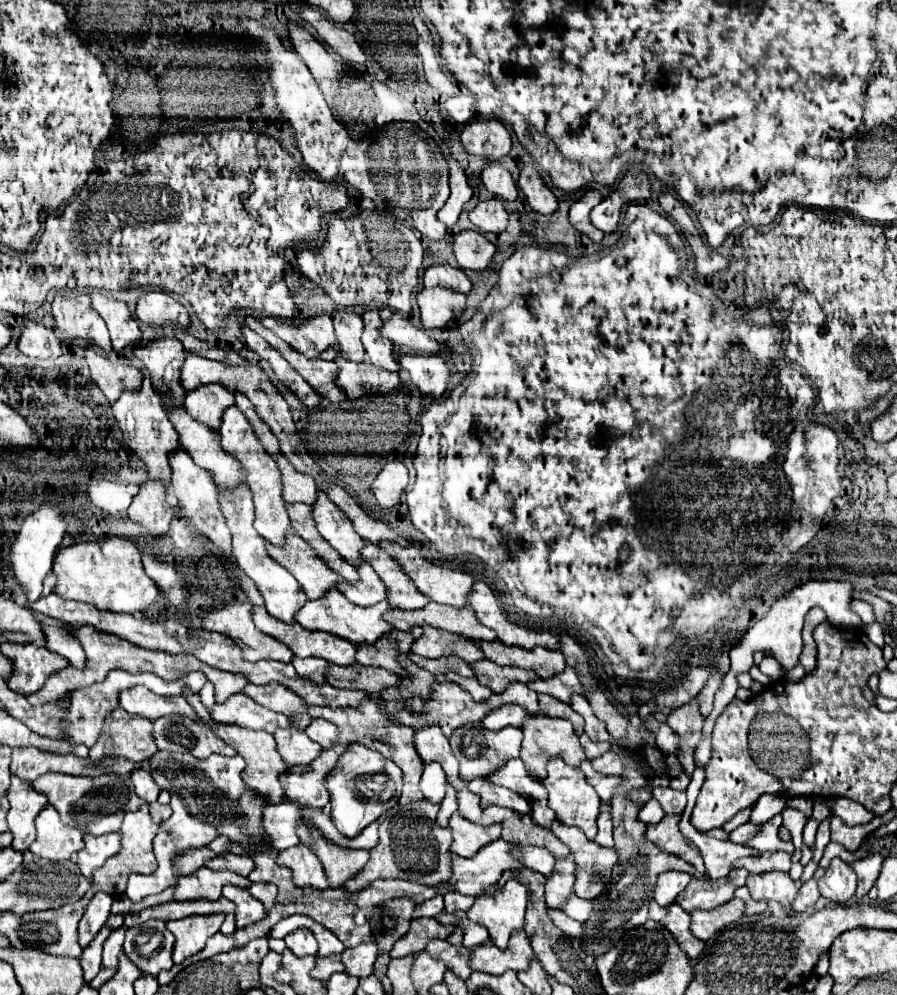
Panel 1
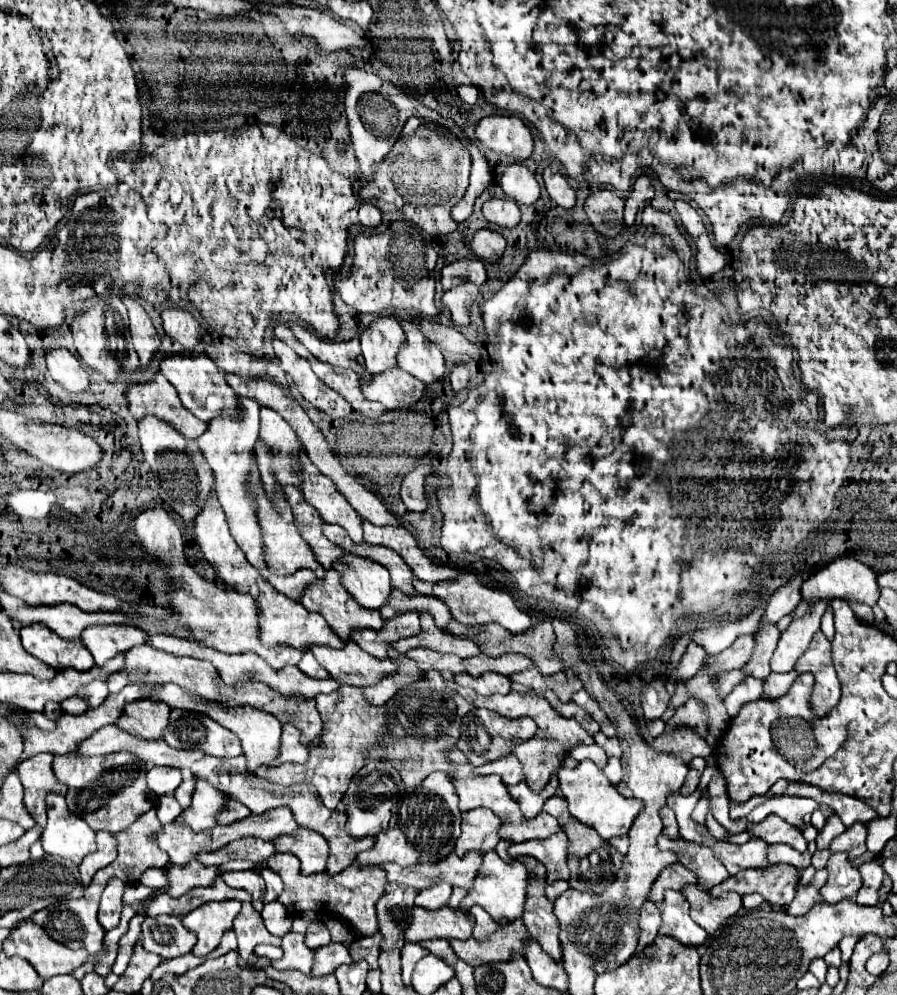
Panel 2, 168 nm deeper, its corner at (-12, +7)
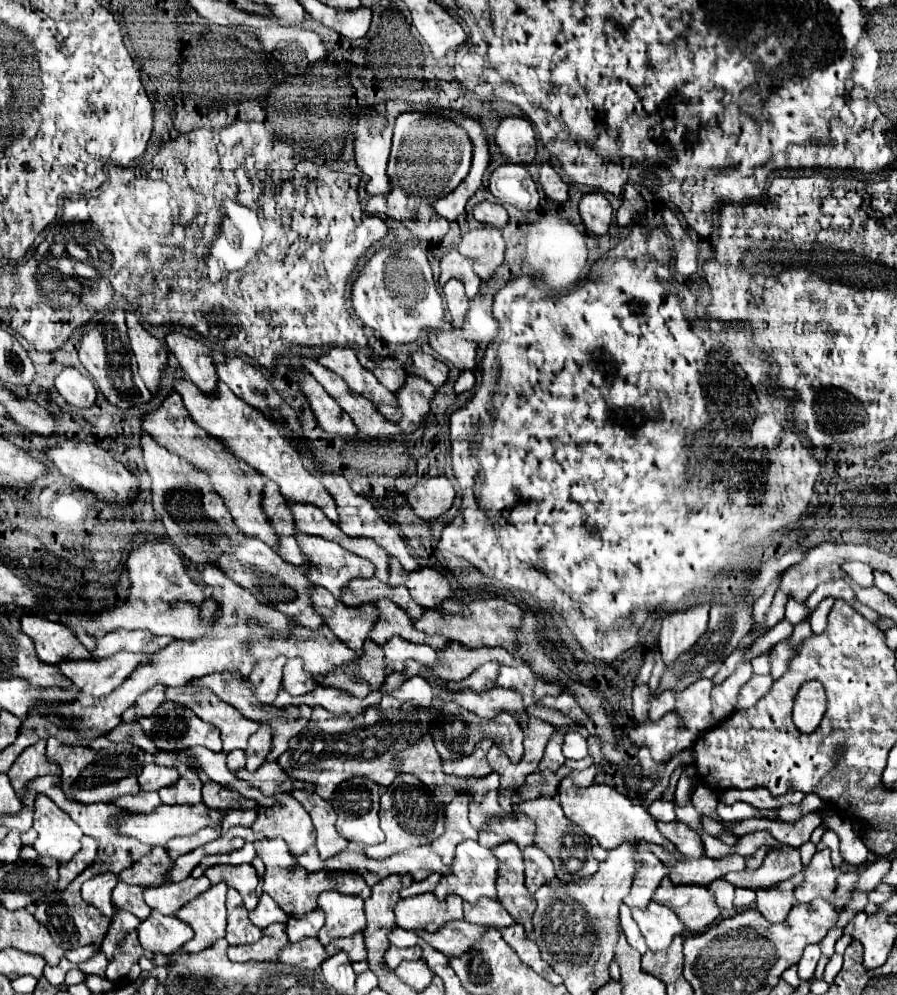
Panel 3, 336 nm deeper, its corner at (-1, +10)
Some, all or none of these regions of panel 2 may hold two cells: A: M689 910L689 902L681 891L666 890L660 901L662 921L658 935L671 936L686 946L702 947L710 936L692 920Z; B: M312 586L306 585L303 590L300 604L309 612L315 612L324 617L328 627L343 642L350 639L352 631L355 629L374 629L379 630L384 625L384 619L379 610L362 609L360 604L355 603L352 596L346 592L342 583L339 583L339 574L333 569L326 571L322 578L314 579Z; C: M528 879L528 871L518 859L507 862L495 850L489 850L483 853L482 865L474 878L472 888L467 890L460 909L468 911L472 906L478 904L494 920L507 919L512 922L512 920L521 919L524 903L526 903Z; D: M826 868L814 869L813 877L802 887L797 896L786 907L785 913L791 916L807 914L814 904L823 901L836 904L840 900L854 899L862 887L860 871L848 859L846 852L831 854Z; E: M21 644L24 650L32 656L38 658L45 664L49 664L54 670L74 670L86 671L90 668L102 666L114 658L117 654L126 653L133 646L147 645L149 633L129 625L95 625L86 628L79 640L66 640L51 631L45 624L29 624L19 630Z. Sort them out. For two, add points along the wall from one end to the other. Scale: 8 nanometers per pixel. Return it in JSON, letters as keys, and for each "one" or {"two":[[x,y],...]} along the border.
{"A":"one","B":"one","C":"one","D":{"two":[[825,868],[827,876],[826,881],[819,888],[818,896],[820,899]]},"E":{"two":[[78,641],[91,653],[95,664]]}}

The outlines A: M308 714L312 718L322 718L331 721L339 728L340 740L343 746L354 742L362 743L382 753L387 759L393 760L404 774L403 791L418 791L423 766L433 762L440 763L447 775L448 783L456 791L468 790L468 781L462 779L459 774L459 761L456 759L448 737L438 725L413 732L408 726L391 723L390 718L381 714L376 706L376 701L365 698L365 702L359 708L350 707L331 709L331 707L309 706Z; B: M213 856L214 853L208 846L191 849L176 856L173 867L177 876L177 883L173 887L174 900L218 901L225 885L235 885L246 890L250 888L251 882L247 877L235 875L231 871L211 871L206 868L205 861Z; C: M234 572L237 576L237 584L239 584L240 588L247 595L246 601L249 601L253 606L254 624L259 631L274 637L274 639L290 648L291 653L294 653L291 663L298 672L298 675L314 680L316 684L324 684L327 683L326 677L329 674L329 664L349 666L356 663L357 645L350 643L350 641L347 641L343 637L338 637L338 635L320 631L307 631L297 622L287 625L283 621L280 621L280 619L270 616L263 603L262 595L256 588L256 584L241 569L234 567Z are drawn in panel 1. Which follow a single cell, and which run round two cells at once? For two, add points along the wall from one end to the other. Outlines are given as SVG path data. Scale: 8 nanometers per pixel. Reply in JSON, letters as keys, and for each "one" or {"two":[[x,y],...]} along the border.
{"A":{"two":[[415,732],[412,735],[411,744],[418,760],[423,765]]},"B":{"two":[[204,866],[201,866],[192,874],[177,876]]},"C":{"two":[[294,656],[317,656],[329,663]]}}

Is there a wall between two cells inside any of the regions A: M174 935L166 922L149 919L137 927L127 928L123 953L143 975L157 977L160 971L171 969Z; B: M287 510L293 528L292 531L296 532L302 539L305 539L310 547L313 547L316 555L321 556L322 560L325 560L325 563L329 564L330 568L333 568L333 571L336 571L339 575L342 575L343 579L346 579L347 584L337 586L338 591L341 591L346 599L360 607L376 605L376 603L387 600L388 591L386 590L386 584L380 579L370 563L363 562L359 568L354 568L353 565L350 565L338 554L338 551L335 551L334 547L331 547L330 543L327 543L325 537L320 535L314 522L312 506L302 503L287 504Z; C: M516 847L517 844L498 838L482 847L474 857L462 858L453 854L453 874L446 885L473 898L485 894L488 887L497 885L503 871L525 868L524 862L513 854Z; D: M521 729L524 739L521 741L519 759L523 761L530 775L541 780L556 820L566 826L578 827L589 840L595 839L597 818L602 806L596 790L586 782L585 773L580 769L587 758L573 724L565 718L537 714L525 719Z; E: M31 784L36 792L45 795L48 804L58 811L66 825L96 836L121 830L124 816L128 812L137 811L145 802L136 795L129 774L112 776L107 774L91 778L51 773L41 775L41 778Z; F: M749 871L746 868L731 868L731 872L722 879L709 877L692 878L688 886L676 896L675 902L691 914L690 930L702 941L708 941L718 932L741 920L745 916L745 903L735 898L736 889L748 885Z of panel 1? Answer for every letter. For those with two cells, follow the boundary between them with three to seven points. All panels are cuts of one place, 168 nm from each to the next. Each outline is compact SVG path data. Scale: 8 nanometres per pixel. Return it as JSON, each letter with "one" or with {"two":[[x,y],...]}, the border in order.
{"A":"one","B":{"two":[[357,568],[357,573],[360,576],[359,580],[347,583]]},"C":"one","D":{"two":[[579,768],[571,766],[561,756],[555,755],[546,762],[546,772],[541,780]]},"E":"one","F":{"two":[[734,898],[709,910],[697,909],[692,914]]}}

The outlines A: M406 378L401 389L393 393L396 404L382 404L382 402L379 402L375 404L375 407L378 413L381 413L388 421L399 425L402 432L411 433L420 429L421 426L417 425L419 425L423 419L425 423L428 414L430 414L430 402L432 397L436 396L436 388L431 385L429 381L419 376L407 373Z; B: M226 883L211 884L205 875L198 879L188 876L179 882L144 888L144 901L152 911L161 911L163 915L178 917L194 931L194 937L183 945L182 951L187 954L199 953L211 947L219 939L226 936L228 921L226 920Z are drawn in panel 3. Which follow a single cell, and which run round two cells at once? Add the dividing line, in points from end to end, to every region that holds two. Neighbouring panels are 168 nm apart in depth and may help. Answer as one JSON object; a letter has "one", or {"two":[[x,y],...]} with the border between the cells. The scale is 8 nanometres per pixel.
{"A":"one","B":{"two":[[212,884],[207,890],[200,892],[189,900],[176,915]]}}

